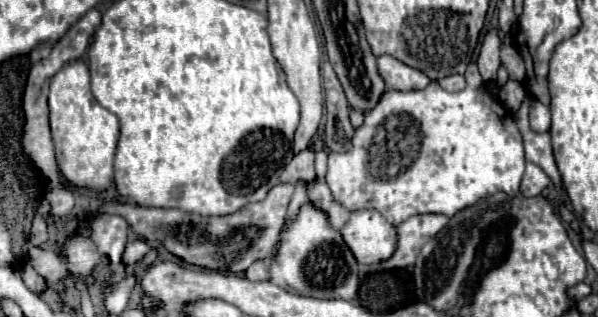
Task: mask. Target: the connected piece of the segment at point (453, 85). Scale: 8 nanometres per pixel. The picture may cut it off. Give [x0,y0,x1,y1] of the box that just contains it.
[436,74,466,92]

